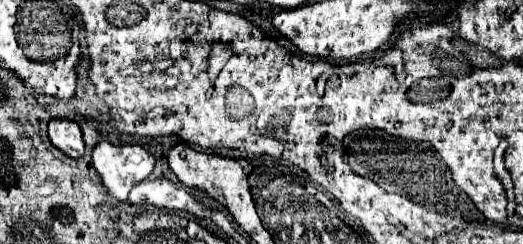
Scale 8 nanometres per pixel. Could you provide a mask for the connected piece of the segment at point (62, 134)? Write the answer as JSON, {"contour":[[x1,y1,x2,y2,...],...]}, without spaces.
{"contour":[[55,118,49,122,49,140,71,158,83,156,85,146,81,138,81,126,69,118]]}

